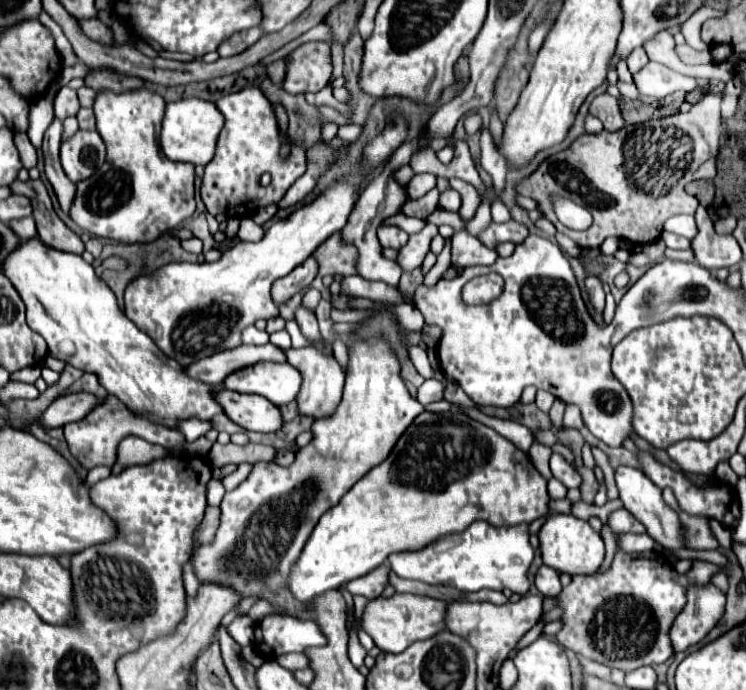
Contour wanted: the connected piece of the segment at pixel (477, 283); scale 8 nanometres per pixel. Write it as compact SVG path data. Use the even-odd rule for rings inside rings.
M484 275L484 277L476 277L472 279L464 291L462 297L466 303L488 303L492 299L496 299L502 293L502 277L500 275Z

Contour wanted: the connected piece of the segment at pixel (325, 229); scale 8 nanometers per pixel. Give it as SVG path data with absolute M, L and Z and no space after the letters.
M362 173L340 179L334 187L330 187L322 197L314 203L296 209L288 219L276 221L258 243L238 243L232 249L224 251L220 261L214 263L168 263L160 267L152 277L134 279L124 293L124 315L138 325L152 341L156 341L158 349L166 355L176 359L180 365L190 365L192 361L200 361L212 353L234 349L242 343L242 331L254 325L258 319L272 319L278 317L278 307L270 299L270 285L288 275L294 267L306 261L314 249L326 241L332 233L342 231L348 221L348 215L356 203L356 189L362 181Z

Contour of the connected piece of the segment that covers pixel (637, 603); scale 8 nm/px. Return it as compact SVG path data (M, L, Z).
M617 545L616 557L606 573L576 575L558 595L564 607L564 627L556 639L574 653L622 671L664 663L672 657L668 629L686 605L686 589L690 585L708 585L714 573L728 575L728 569L696 559L692 571L678 573L664 555L626 555Z

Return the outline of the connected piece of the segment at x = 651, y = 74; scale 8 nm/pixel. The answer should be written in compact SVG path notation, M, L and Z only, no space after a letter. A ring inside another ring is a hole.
M648 63L646 67L642 67L638 73L632 75L634 83L640 91L640 95L648 95L648 97L666 97L678 89L682 91L692 91L698 87L698 83L694 79L688 79L660 63Z

